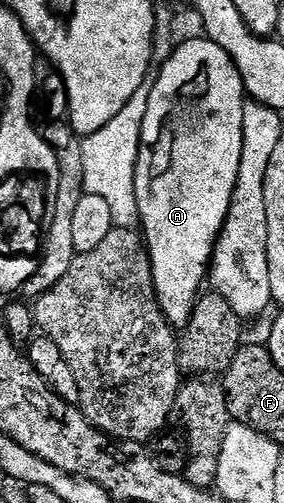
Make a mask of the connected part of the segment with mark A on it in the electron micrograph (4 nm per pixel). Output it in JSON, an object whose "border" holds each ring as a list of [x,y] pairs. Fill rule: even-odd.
{"border":[[[199,37],[200,39],[188,39],[168,60],[160,71],[160,76],[152,83],[150,101],[146,105],[146,117],[142,121],[142,133],[140,134],[140,148],[138,149],[138,161],[134,173],[134,189],[138,201],[138,213],[140,214],[139,226],[142,228],[142,238],[148,248],[148,256],[152,262],[152,276],[154,277],[154,289],[156,300],[162,309],[162,313],[168,318],[173,328],[182,329],[190,321],[192,310],[196,308],[199,289],[206,283],[212,261],[212,252],[216,249],[216,238],[224,227],[228,216],[228,210],[234,197],[234,189],[238,181],[238,165],[242,161],[242,129],[244,128],[244,105],[246,92],[242,85],[242,77],[230,61],[226,49],[222,49],[213,39]]]}

